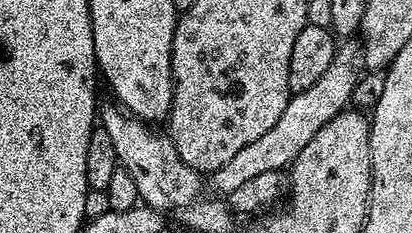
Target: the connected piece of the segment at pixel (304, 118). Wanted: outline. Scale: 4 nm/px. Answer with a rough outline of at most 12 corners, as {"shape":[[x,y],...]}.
{"shape":[[343,40],[328,71],[291,96],[260,139],[209,174],[229,195],[289,167],[316,130],[351,104],[361,44]]}

